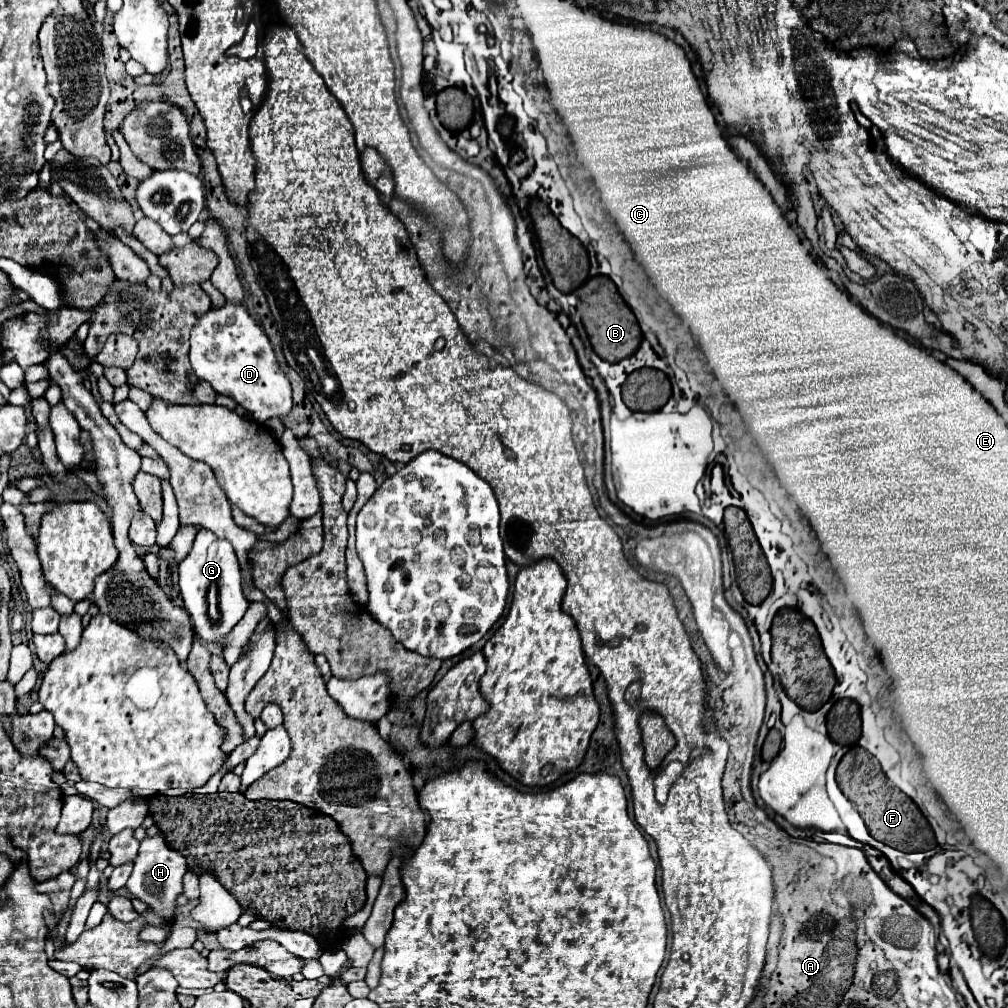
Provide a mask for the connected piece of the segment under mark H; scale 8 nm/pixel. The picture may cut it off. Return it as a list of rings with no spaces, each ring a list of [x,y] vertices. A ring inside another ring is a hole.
[[[159,835],[145,837],[139,847],[137,861],[133,865],[133,873],[127,881],[127,889],[133,897],[147,903],[163,923],[173,923],[177,917],[177,897],[183,891],[183,875],[187,873],[187,861],[181,853],[167,847],[167,841]]]

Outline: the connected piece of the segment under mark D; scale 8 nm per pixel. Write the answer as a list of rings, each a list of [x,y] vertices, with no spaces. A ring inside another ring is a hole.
[[[227,301],[221,307],[211,307],[199,319],[191,329],[191,367],[219,395],[233,397],[257,423],[283,417],[291,411],[291,383],[277,363],[269,337],[243,303]]]

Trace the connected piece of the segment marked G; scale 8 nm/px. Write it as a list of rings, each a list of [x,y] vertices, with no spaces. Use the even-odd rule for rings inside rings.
[[[201,529],[195,537],[191,553],[179,563],[179,587],[181,597],[185,603],[185,609],[191,615],[195,633],[213,645],[223,645],[223,639],[231,633],[231,629],[241,621],[245,615],[249,601],[245,599],[241,591],[241,573],[239,573],[239,561],[235,557],[233,545],[229,541],[219,541],[217,535]],[[213,593],[217,609],[219,609],[219,621],[211,621],[209,617],[209,595]]]

